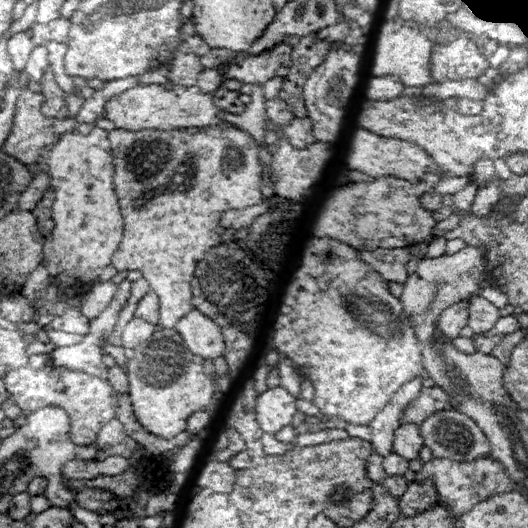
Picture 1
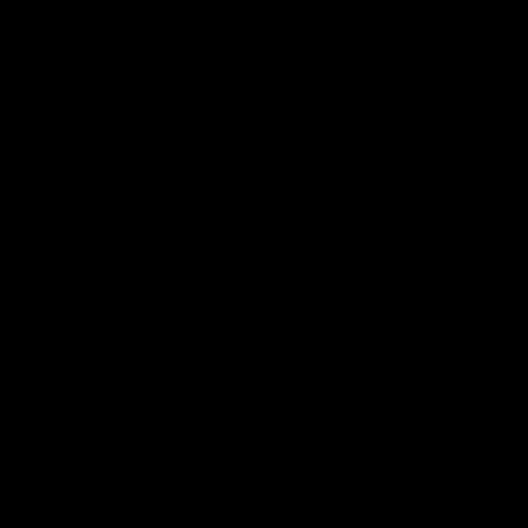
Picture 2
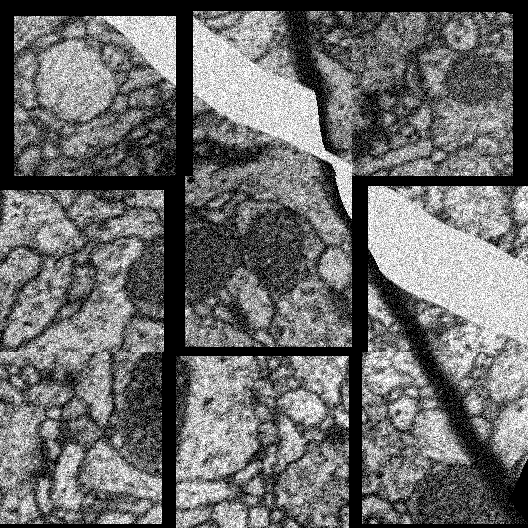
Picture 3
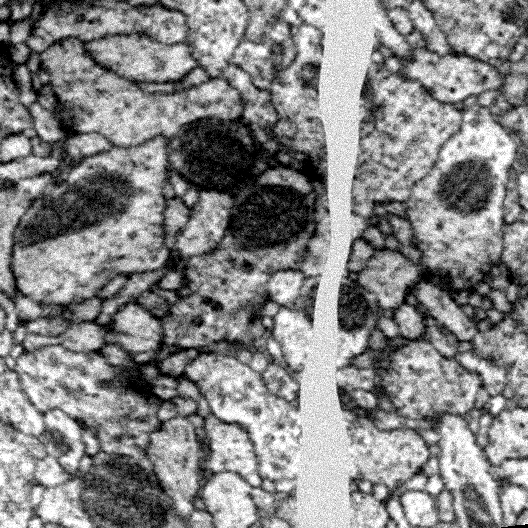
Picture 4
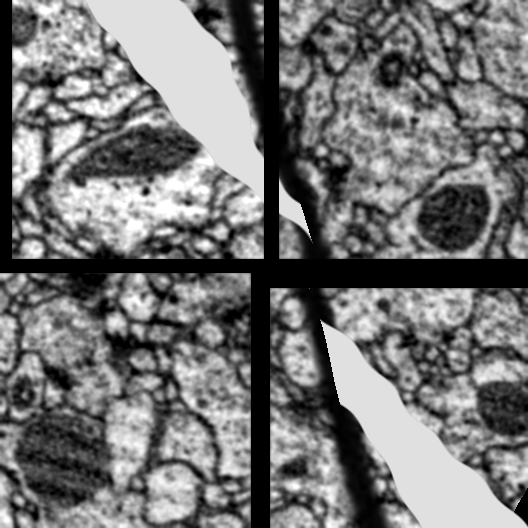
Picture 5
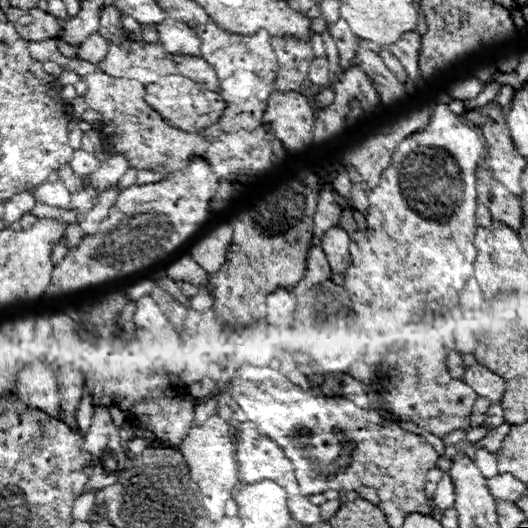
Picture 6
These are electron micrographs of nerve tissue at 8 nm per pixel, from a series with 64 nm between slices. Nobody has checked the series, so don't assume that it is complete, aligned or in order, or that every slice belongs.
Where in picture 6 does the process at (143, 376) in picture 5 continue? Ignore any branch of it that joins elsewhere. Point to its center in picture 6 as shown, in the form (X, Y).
(209, 409)

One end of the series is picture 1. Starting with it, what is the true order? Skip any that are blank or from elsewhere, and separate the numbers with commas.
1, 3, 4, 5, 6

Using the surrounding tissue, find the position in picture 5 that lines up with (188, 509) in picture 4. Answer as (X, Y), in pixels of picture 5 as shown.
(127, 487)

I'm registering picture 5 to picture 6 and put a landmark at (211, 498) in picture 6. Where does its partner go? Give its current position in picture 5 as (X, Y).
(116, 469)

